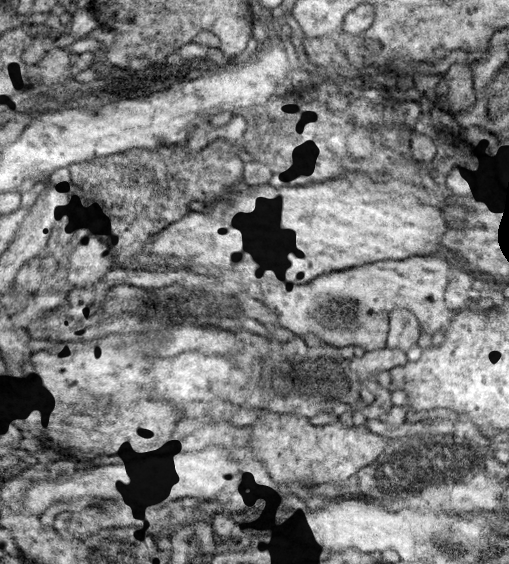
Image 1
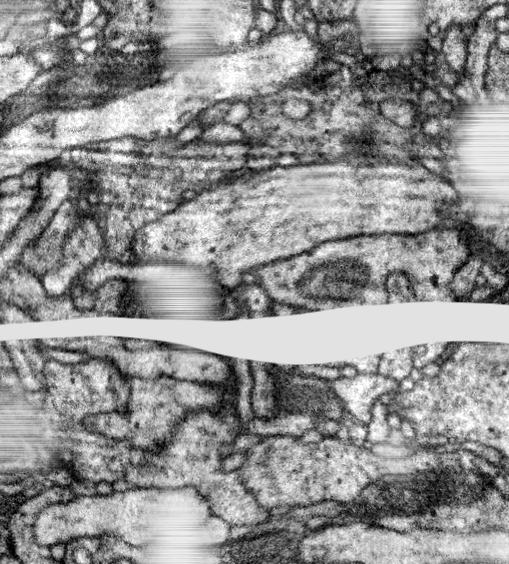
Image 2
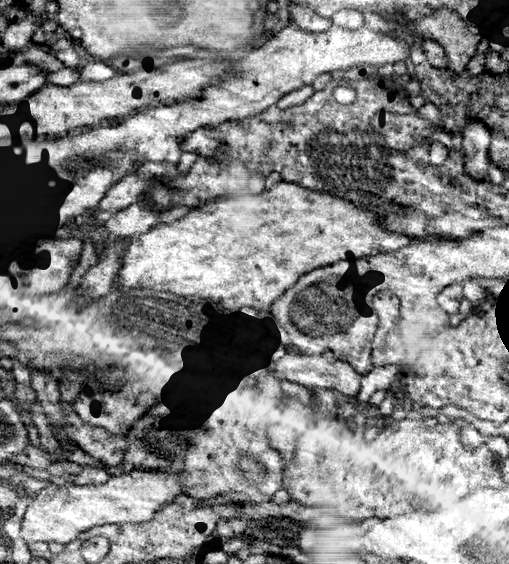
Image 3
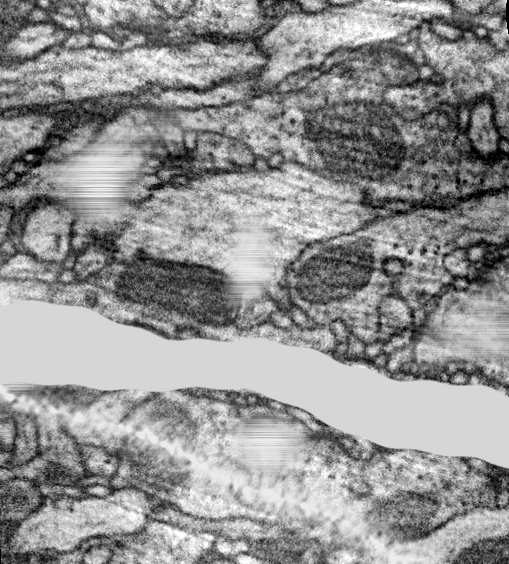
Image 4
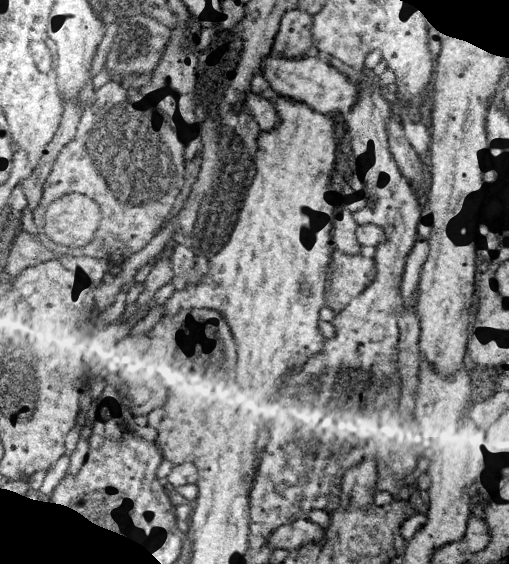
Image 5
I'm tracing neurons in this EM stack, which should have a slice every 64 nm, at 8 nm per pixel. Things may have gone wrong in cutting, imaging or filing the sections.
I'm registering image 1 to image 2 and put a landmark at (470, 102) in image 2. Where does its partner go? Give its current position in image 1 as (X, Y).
(471, 129)

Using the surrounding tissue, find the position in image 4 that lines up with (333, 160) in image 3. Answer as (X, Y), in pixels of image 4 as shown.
(337, 138)

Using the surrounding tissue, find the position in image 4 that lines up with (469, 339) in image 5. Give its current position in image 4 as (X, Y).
(247, 34)

